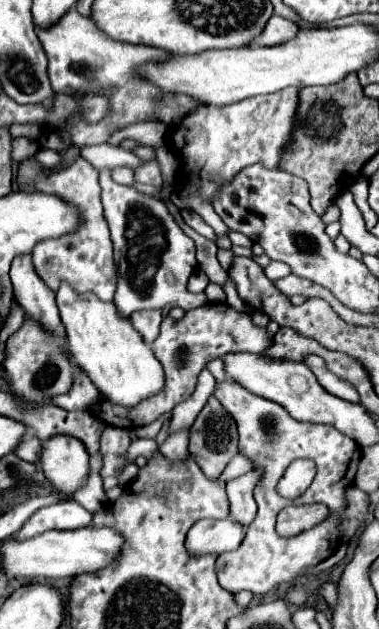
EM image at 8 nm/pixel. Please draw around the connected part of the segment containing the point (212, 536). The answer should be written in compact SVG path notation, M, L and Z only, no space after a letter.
M203 519L189 529L185 547L191 557L209 555L209 553L221 555L227 551L235 551L241 545L243 537L245 537L243 525L231 519L223 519L223 521Z

